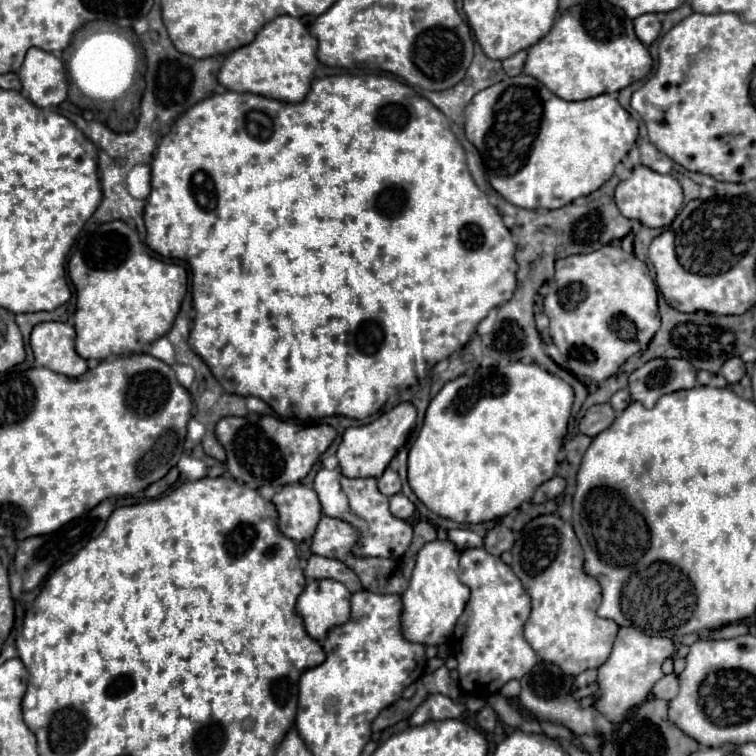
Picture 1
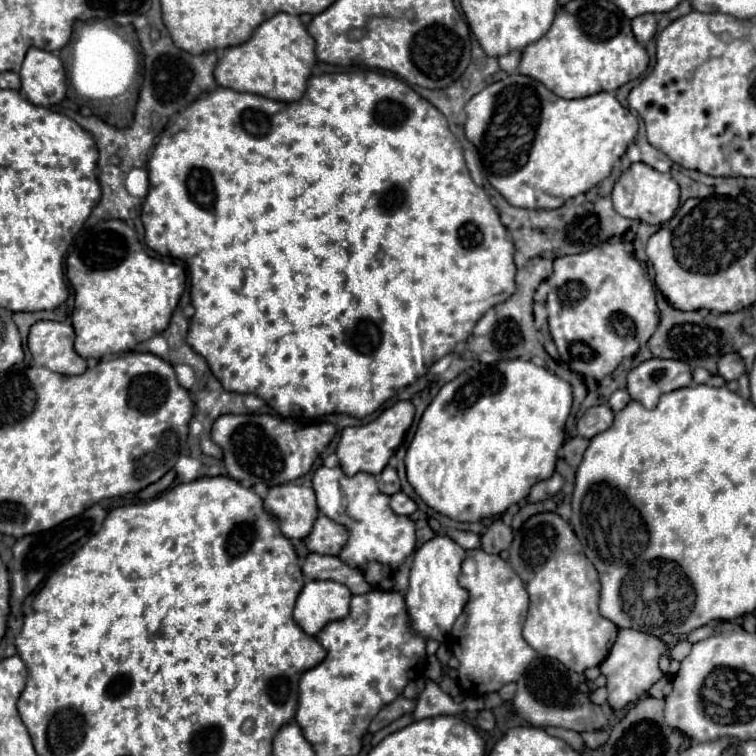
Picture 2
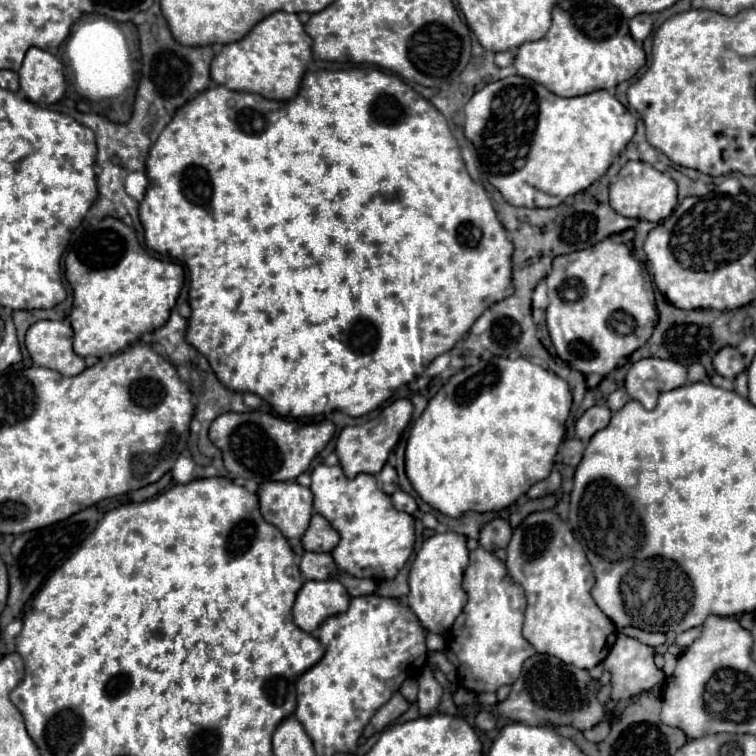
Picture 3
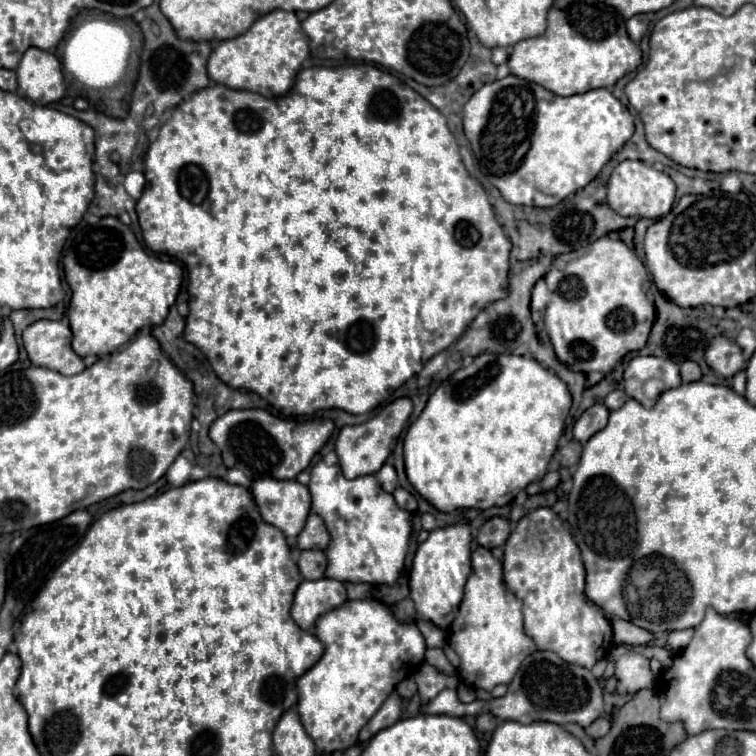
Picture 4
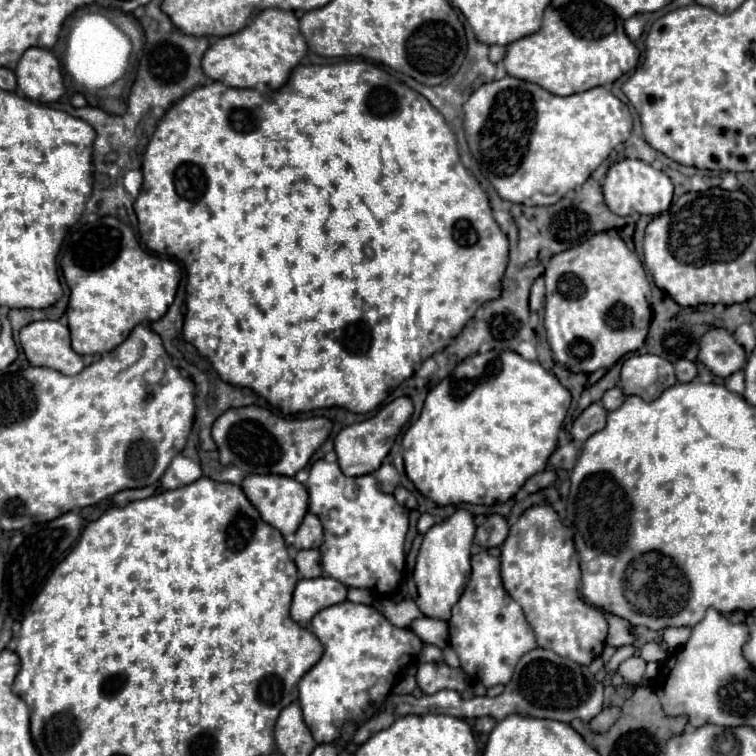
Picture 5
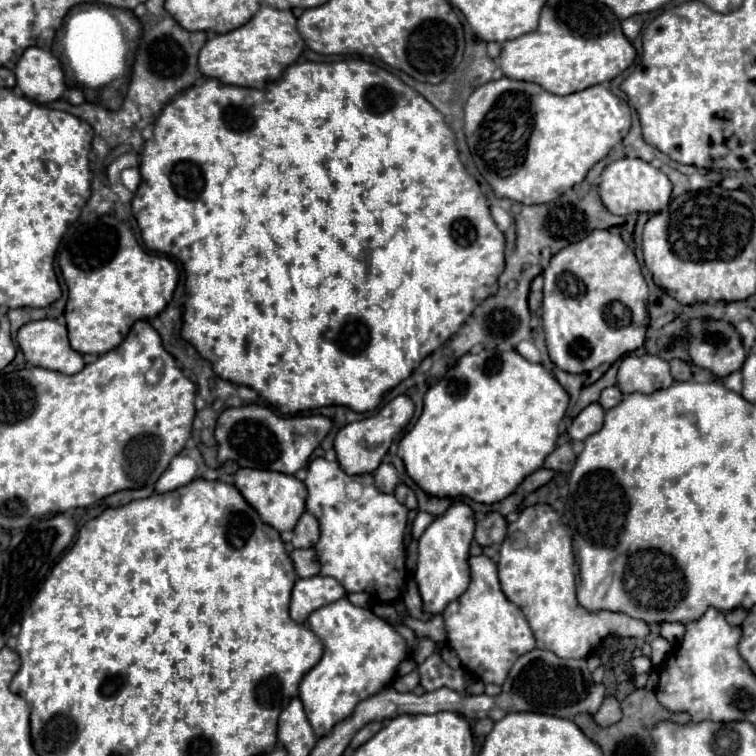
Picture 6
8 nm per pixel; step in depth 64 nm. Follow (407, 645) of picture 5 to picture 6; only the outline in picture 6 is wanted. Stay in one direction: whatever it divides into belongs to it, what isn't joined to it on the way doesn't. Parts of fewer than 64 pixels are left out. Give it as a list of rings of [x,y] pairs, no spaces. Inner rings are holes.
[[[346,598],[312,612],[308,626],[322,640],[324,656],[302,678],[300,700],[314,734],[324,738],[332,732],[334,724],[354,712],[358,702],[382,692],[392,684],[398,664],[412,654],[412,646],[408,646],[408,642],[390,622],[378,618],[368,608],[354,606]]]

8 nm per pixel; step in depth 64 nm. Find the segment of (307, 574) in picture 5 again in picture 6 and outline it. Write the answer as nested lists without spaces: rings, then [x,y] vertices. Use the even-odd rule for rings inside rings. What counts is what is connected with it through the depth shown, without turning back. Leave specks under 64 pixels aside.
[[[314,548],[294,550],[290,554],[290,558],[292,558],[294,568],[296,568],[296,572],[298,572],[300,578],[310,578],[310,576],[316,576],[320,572],[320,564],[318,564],[316,550]]]

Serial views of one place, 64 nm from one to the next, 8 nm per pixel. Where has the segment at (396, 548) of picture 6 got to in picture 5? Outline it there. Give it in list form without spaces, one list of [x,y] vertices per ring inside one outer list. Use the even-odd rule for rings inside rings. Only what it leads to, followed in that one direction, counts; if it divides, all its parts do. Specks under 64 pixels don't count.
[[[316,460],[310,468],[306,488],[310,494],[308,510],[320,518],[326,536],[320,546],[322,576],[340,580],[344,586],[392,594],[404,570],[408,510],[400,506],[392,494],[382,492],[372,474],[348,478],[336,462]]]

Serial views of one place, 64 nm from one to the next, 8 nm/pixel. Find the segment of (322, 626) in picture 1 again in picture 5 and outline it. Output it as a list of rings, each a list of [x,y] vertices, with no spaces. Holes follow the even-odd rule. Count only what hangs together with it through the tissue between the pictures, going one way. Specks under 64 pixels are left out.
[[[320,576],[320,578],[300,580],[294,590],[290,616],[294,622],[306,628],[320,610],[344,602],[346,592],[348,592],[346,586],[334,578]]]

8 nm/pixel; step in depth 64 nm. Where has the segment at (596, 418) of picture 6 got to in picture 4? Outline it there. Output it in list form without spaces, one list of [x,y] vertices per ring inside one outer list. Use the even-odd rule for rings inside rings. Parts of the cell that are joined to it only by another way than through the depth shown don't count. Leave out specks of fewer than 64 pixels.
[[[604,404],[590,406],[574,424],[574,438],[582,444],[586,444],[598,430],[602,430],[608,422],[610,410]]]

